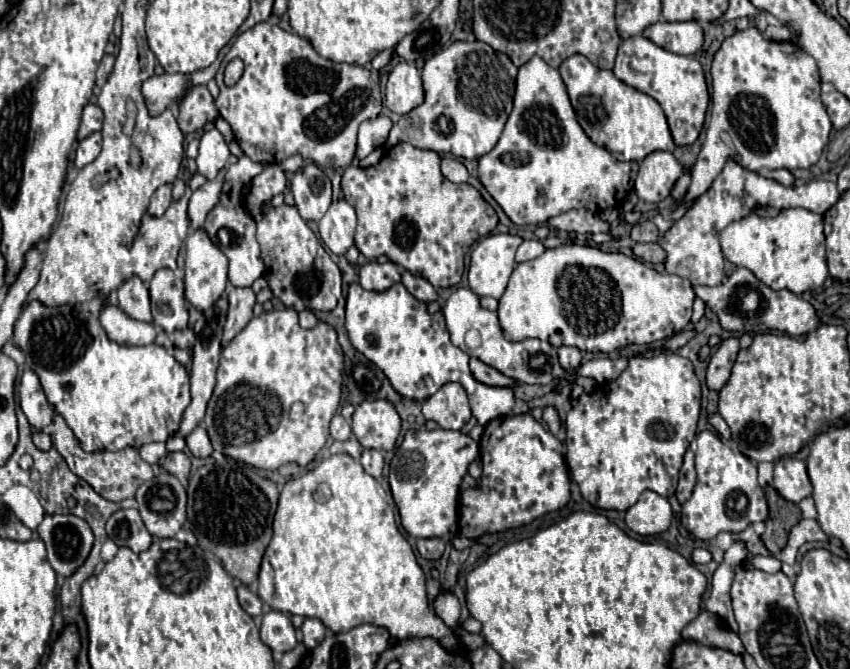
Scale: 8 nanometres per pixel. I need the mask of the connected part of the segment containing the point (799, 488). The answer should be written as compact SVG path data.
M794 457L780 459L774 467L774 487L784 499L800 503L804 497L812 493L812 485L806 473L806 463Z

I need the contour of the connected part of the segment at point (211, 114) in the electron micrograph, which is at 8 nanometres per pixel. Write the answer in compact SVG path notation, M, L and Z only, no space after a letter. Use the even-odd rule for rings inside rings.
M192 87L192 91L186 93L178 107L178 125L184 133L192 133L202 129L208 121L214 121L218 117L216 103L208 91L208 87Z

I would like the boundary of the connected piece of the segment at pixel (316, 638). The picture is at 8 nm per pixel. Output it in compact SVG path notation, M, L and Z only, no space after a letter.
M308 617L308 619L304 619L300 631L302 631L302 643L306 645L306 649L312 651L316 645L322 643L324 633L326 633L326 627L318 619L310 619Z

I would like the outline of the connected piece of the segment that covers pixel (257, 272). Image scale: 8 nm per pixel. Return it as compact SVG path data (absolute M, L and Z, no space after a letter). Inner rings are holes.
M242 155L238 159L238 163L226 167L224 191L222 191L220 203L208 213L208 219L204 223L204 229L208 231L208 235L214 241L214 245L218 245L218 249L230 261L228 279L230 279L230 283L234 287L252 287L252 283L258 277L264 275L264 265L262 265L262 259L260 259L260 247L258 247L258 241L256 241L256 221L254 221L254 217L248 215L248 211L244 207L246 183L250 183L252 177L256 177L260 171L262 171L262 165L250 161L246 155ZM222 229L228 229L228 237L220 235Z

